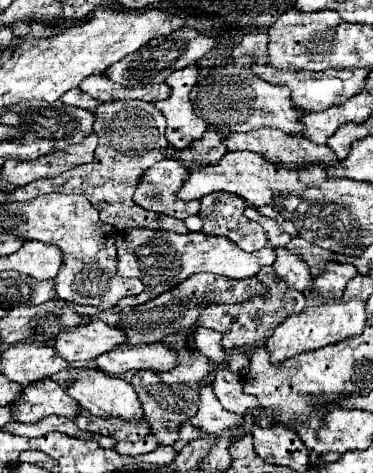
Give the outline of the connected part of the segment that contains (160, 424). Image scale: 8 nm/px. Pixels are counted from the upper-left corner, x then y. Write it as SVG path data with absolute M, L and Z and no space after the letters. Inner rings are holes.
M152 369L138 371L132 377L132 387L136 387L138 399L140 399L142 407L144 407L144 417L146 417L146 421L150 425L152 435L156 435L158 443L160 445L176 443L180 425L186 423L188 419L192 419L198 413L198 391L194 387L168 385Z

